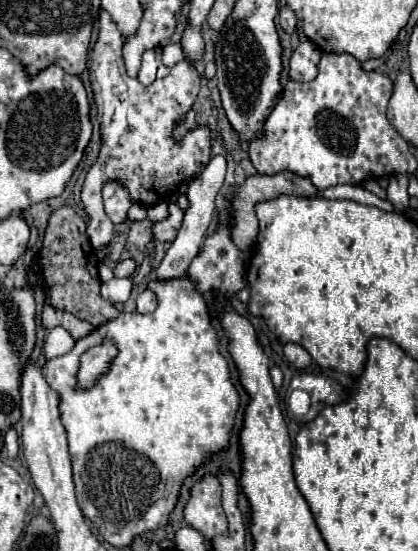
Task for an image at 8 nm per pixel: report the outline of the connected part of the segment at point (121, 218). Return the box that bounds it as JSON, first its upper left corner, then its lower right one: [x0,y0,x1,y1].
[102,181,132,225]

